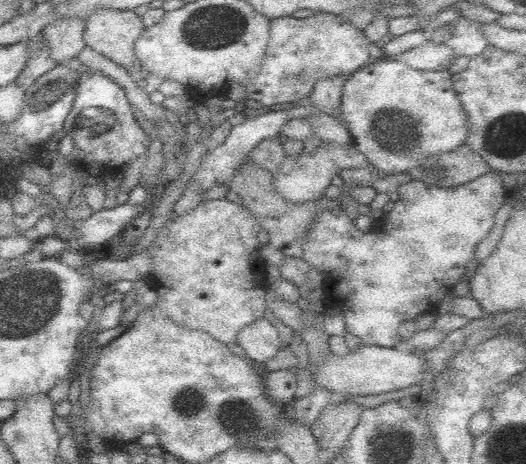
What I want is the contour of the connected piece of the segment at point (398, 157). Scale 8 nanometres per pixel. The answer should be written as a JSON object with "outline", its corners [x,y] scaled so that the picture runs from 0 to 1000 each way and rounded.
{"outline":[[[728,123],[715,131],[703,129],[702,136],[694,138],[686,149],[660,166],[648,209],[648,250],[652,250],[652,259],[656,259],[656,274],[663,282],[669,310],[698,343],[700,353],[709,356],[717,366],[724,364],[726,369],[732,369],[738,377],[778,373],[778,364],[785,364],[789,356],[804,351],[812,338],[835,334],[835,330],[854,330],[854,325],[869,321],[873,313],[884,310],[888,282],[892,278],[888,250],[882,246],[873,211],[869,209],[869,198],[863,194],[859,164],[861,162],[854,151],[800,153],[785,149],[774,138],[747,125]]]}

